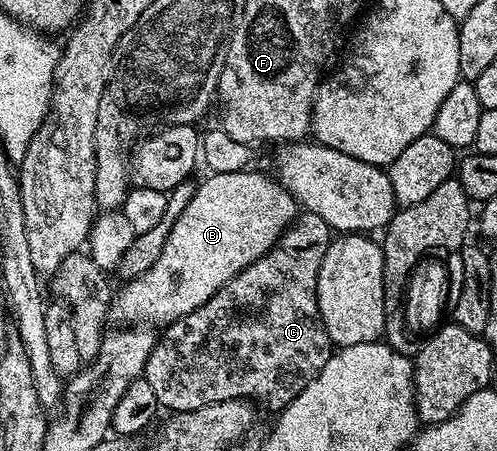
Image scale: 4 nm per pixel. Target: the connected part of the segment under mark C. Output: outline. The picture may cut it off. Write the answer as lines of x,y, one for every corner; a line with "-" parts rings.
304,211
283,233
274,248
269,249
261,258
257,258
257,262
253,262
245,270
238,272
225,286
221,286
221,290
217,290
217,294
213,294
209,302
197,306
193,314
185,314
185,318
174,320
173,323
166,325
156,339
153,350
149,354
149,362
143,371
143,376
149,382
149,387
153,389
153,394
157,394
157,402
160,406
164,409
171,408
167,410
172,413
192,412
201,406
209,406
213,402
254,398
256,401
267,400
269,407
275,408
274,410
282,410
289,402
293,402
296,392
309,386
309,382
313,382
317,374
321,374
325,362
329,362
329,358
333,355
333,345
321,322
321,314
317,306
317,278
321,274
321,262
325,258
325,250
330,246
332,239
333,229
327,225
325,218
317,218
317,214

